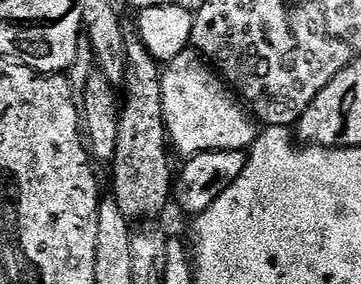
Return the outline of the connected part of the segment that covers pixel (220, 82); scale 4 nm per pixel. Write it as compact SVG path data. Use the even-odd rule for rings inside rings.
M187 49L178 51L173 56L172 63L163 71L165 83L164 123L168 126L168 137L175 153L191 156L207 150L247 151L258 137L257 123L250 117L249 111L238 101L237 95L233 93L228 83L214 69L212 63L199 50Z

